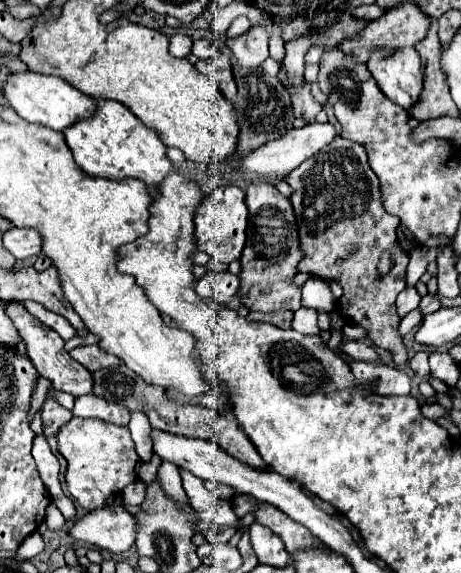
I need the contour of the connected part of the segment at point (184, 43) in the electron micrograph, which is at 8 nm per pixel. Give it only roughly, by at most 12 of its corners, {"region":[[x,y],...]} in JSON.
{"region":[[184,33],[170,35],[170,55],[186,57],[192,39]]}

